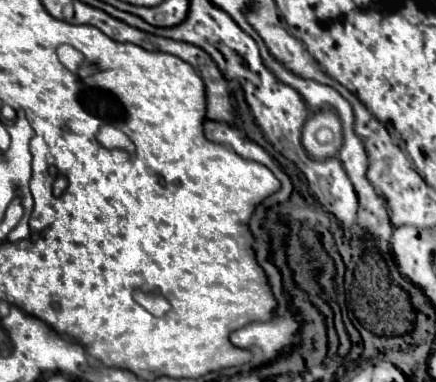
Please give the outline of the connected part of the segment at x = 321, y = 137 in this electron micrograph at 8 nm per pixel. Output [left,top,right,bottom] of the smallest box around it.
[301,109,343,159]

